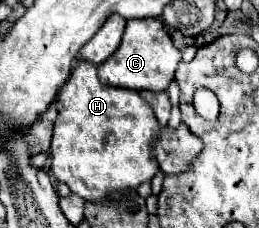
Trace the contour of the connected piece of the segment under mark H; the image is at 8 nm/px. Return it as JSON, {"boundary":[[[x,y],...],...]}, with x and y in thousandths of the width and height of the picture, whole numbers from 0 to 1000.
{"boundary":[[[293,263],[270,351],[224,404],[208,596],[193,640],[201,763],[324,877],[378,886],[432,833],[533,825],[610,754],[587,632],[618,579],[571,447],[494,386],[432,386],[386,360],[378,289]]]}

